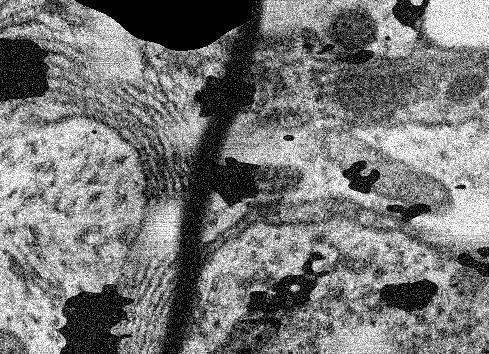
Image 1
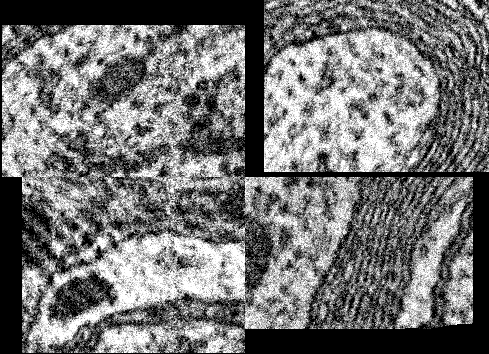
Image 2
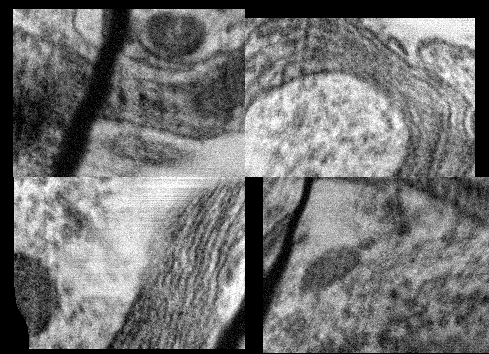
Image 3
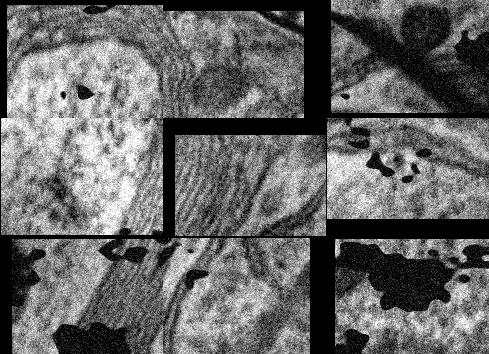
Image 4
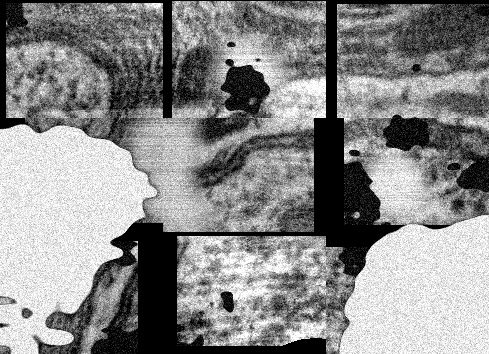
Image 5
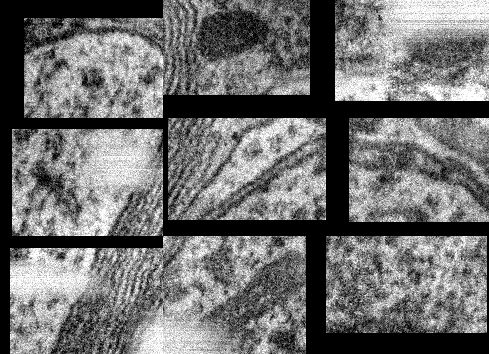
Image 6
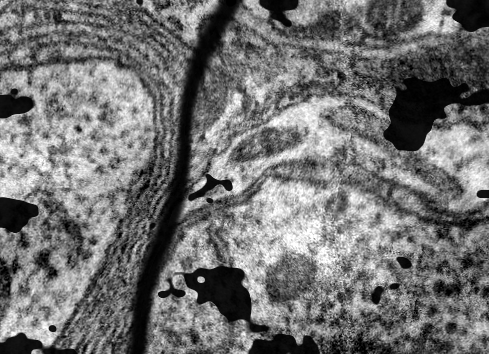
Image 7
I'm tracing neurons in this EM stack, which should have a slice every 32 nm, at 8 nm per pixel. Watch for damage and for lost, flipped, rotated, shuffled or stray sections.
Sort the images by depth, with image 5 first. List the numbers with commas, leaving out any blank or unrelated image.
5, 2, 3, 7, 4, 1, 6

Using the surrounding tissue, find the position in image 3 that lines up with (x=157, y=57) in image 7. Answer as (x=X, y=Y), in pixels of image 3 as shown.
(x=388, y=71)

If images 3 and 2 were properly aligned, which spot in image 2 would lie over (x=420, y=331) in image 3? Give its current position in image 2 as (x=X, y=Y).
(x=224, y=129)

